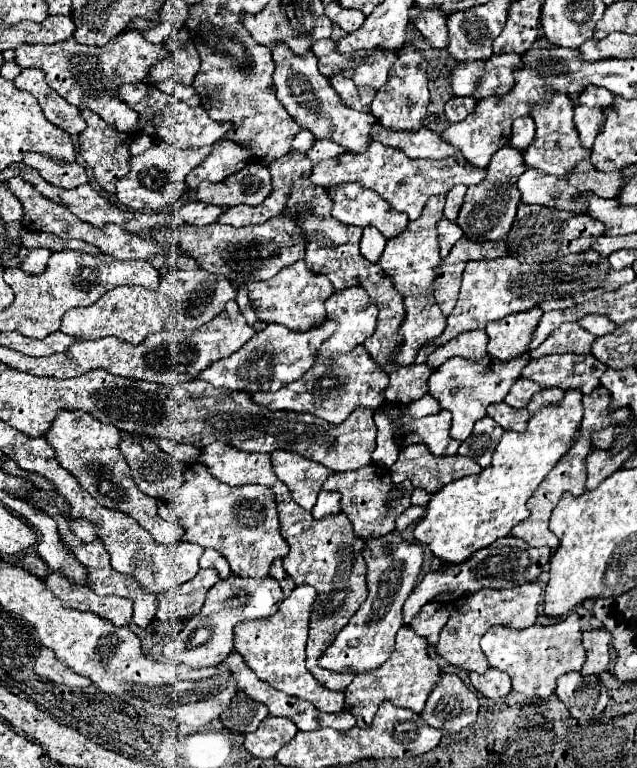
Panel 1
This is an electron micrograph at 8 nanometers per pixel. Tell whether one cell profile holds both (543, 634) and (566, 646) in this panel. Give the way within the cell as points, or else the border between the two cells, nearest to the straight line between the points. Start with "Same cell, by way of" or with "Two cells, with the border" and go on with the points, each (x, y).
Same cell, by way of (554, 641)

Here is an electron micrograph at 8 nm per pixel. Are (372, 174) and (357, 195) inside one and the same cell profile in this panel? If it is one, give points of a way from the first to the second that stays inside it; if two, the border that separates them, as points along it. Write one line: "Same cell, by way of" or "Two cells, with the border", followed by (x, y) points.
Two cells, with the border (327, 190), (343, 184), (360, 184), (362, 187), (376, 191), (382, 199), (388, 202), (392, 209), (405, 213), (409, 220)

